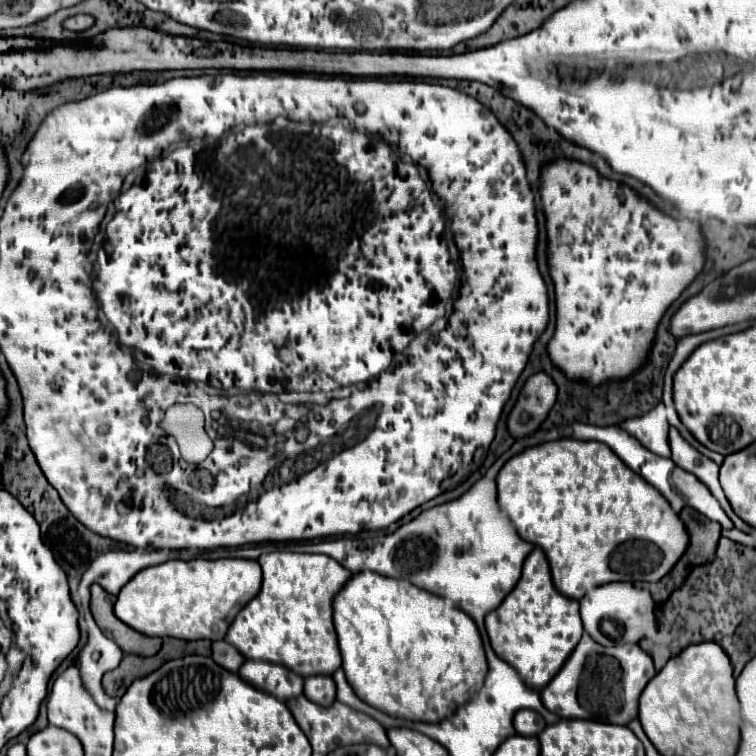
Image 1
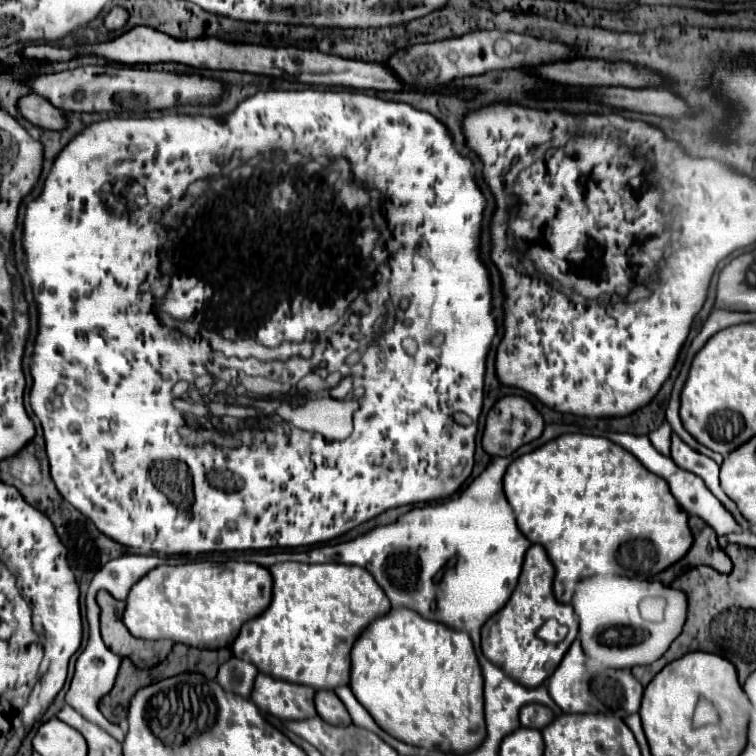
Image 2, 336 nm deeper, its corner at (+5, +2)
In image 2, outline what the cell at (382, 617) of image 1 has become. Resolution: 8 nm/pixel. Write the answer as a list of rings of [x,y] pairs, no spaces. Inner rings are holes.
[[[391,608],[361,630],[351,650],[349,686],[373,720],[401,742],[465,754],[467,750],[477,748],[485,738],[483,676],[469,634],[427,620],[409,608]]]

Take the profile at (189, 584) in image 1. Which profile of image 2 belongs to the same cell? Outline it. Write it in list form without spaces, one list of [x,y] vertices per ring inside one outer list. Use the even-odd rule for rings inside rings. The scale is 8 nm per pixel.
[[[231,562],[231,570],[223,566],[159,566],[147,576],[143,576],[137,584],[131,586],[127,596],[127,606],[123,612],[123,624],[135,638],[143,640],[161,640],[169,638],[173,642],[183,642],[195,648],[225,648],[231,646],[239,628],[245,620],[259,616],[271,602],[271,586],[273,578],[267,568],[253,562]]]

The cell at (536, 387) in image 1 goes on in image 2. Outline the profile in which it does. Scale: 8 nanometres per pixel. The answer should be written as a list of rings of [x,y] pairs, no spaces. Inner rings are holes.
[[[517,394],[505,396],[493,406],[489,414],[489,422],[485,424],[483,432],[483,448],[491,456],[511,456],[523,444],[529,444],[535,438],[539,438],[543,434],[543,426],[545,426],[543,416],[535,410],[535,406],[527,398]]]

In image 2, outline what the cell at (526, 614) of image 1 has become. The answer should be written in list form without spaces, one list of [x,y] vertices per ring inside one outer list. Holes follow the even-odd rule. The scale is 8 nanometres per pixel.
[[[533,544],[527,550],[523,570],[519,576],[519,584],[517,584],[513,596],[495,616],[491,616],[483,624],[483,630],[481,630],[483,654],[495,666],[503,668],[503,672],[507,672],[507,676],[511,676],[515,682],[519,682],[527,688],[535,688],[535,686],[543,684],[555,672],[555,668],[559,666],[563,654],[567,652],[567,648],[571,646],[571,642],[575,640],[577,630],[579,630],[571,604],[557,602],[551,586],[553,586],[553,564],[551,564],[547,552],[541,548],[541,544]],[[549,618],[555,618],[557,622],[561,622],[569,628],[567,638],[559,644],[547,644],[537,638],[539,626]]]

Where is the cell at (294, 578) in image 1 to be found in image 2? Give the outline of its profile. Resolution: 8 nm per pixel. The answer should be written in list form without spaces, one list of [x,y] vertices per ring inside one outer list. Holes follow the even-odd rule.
[[[277,562],[269,566],[269,570],[273,576],[273,600],[265,612],[241,626],[241,632],[231,646],[233,654],[245,662],[255,664],[263,674],[291,680],[295,684],[307,684],[315,690],[333,690],[337,686],[349,684],[351,646],[365,624],[391,608],[385,592],[375,584],[375,578],[359,566]]]

